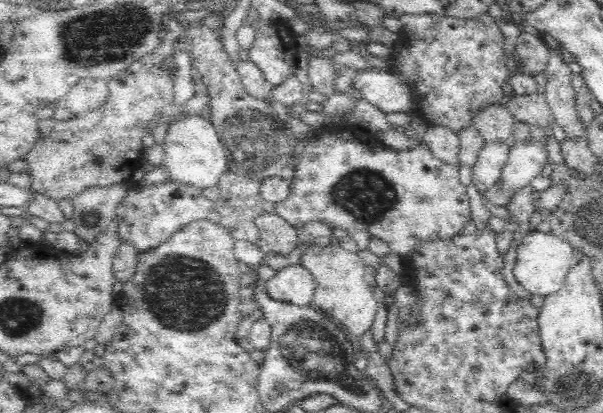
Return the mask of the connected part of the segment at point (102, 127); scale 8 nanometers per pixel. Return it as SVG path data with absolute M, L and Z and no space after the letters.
M133 61L125 71L117 73L108 81L109 95L102 108L84 112L71 121L55 121L55 127L47 139L39 139L24 156L27 173L31 177L31 189L59 201L73 199L87 187L101 187L130 181L143 162L142 139L145 128L153 117L161 115L163 109L174 101L176 77L164 64L150 65Z

